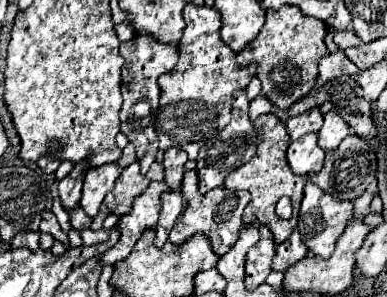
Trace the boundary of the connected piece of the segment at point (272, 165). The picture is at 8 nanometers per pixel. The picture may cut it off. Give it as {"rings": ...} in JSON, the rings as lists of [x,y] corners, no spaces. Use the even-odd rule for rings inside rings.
{"rings":[[[273,113],[261,115],[261,117],[257,117],[253,121],[253,127],[255,127],[257,139],[259,139],[257,153],[243,167],[239,167],[237,171],[227,175],[225,187],[227,189],[247,189],[251,193],[251,203],[245,207],[245,213],[243,213],[243,225],[251,225],[251,223],[267,225],[271,229],[271,233],[273,233],[273,241],[279,245],[297,227],[297,213],[299,213],[299,205],[301,205],[301,199],[303,199],[303,187],[307,183],[307,175],[295,175],[291,171],[291,167],[287,163],[287,157],[285,157],[291,139],[289,139],[285,123],[277,115],[273,115]],[[283,195],[289,195],[291,203],[293,203],[293,217],[289,221],[279,219],[277,213],[275,213],[275,203]]]}

